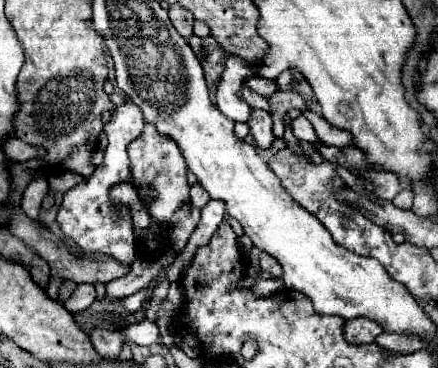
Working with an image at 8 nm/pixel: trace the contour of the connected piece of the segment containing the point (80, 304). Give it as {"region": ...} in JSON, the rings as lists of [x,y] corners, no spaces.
{"region":[[[78,284],[74,294],[64,302],[64,308],[68,312],[80,312],[80,310],[86,310],[94,300],[96,300],[94,284]]]}

